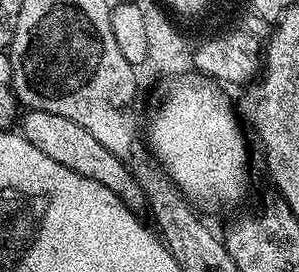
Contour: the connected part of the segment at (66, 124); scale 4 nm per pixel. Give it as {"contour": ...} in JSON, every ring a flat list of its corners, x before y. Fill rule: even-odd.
{"contour":[[29,109,26,114,26,117,24,114,20,118,20,132,28,141,35,143,43,155,55,159,55,163,63,163,63,167,71,167,71,171,87,179,95,179,95,183,103,183,103,187,115,191,115,195,119,195,119,199,123,199,125,206,133,213,141,215,146,212,147,198,140,180,135,175,133,177,125,167,126,162,107,151,107,147,103,147,103,143,99,143,99,139,95,139,87,127,79,127,79,123,74,123,63,115,51,115,51,111]]}

